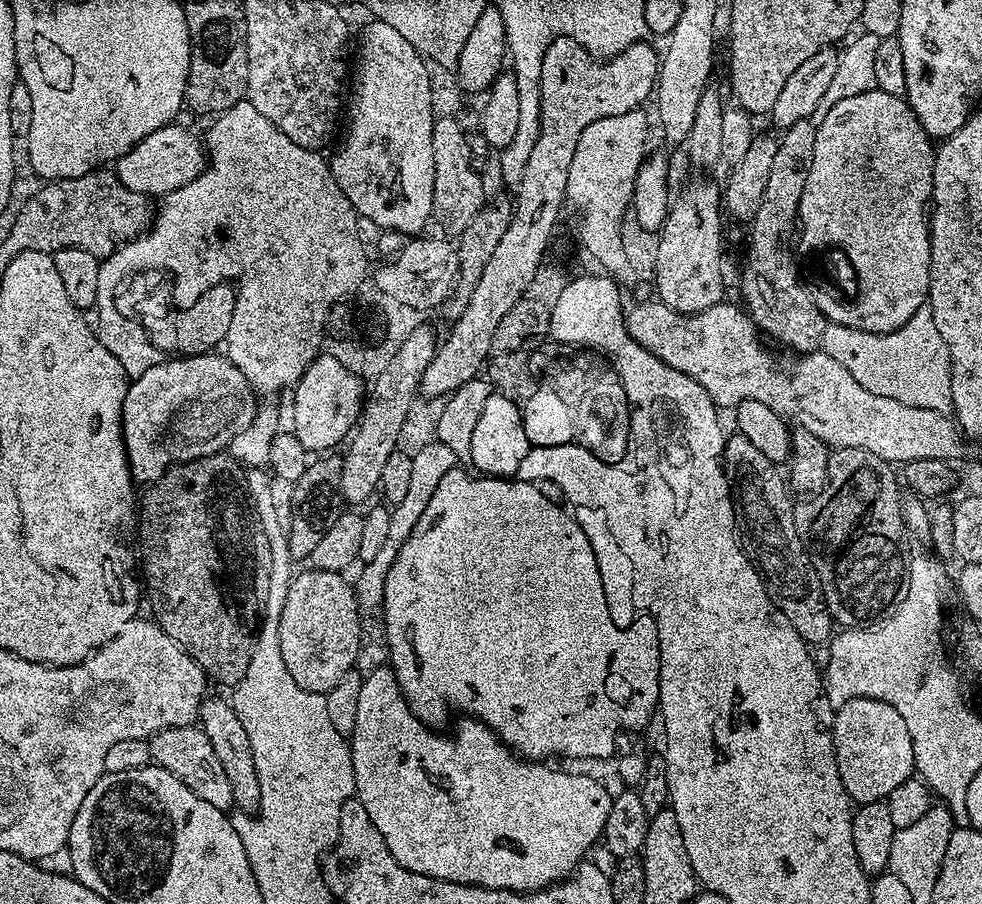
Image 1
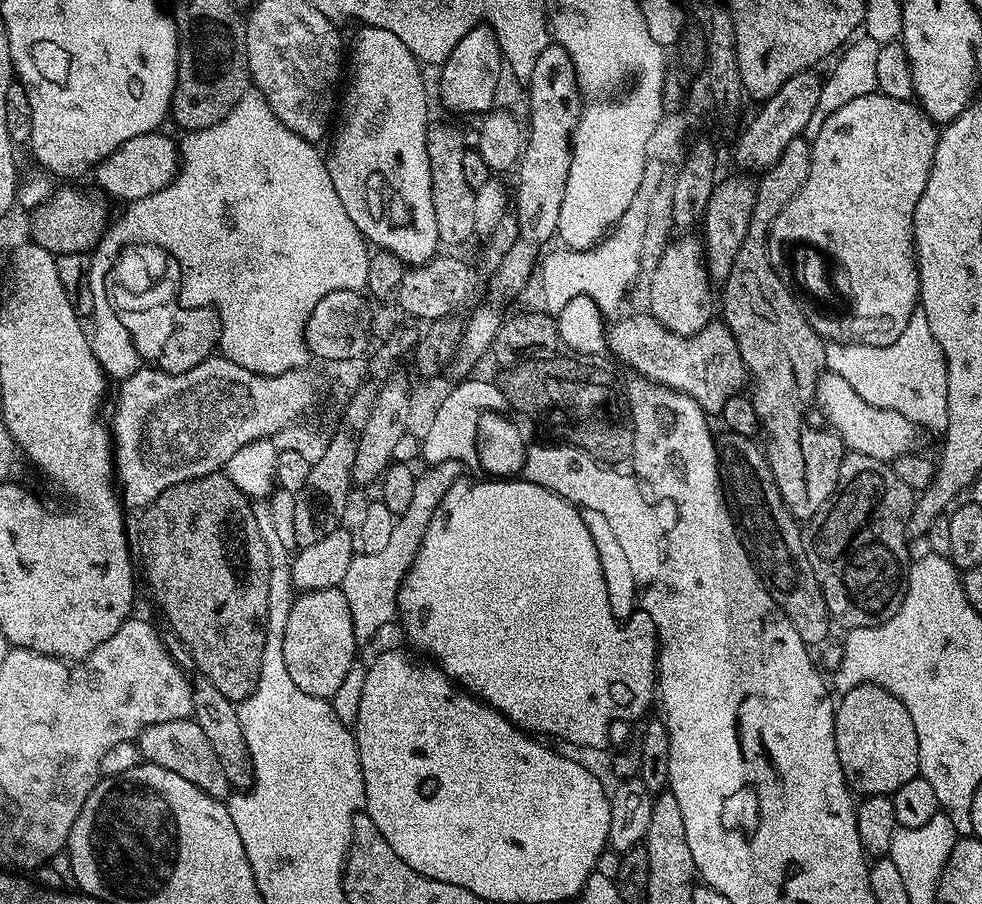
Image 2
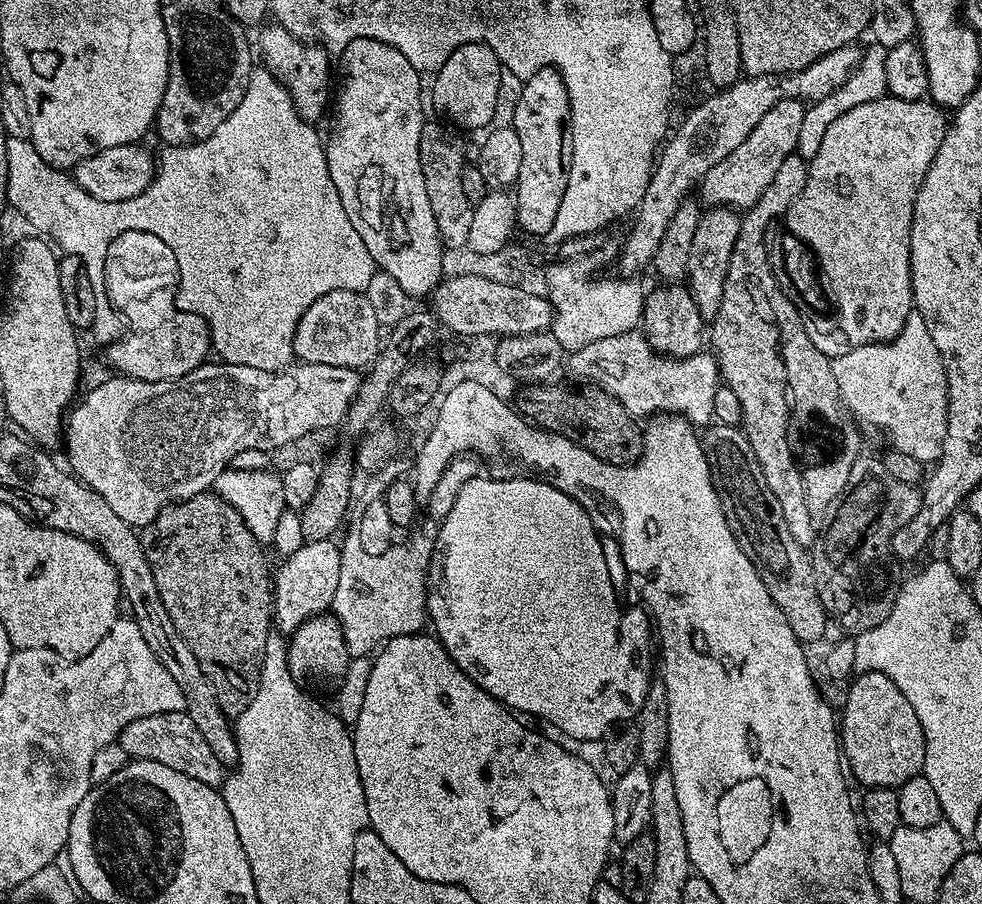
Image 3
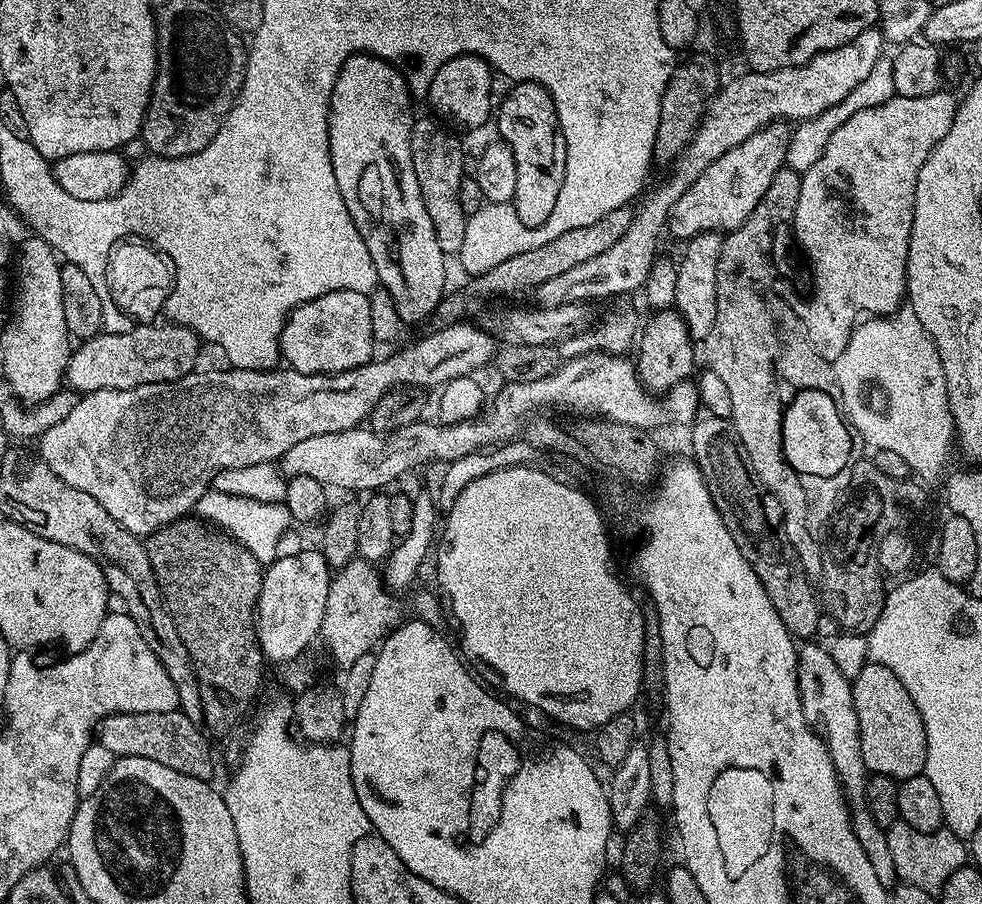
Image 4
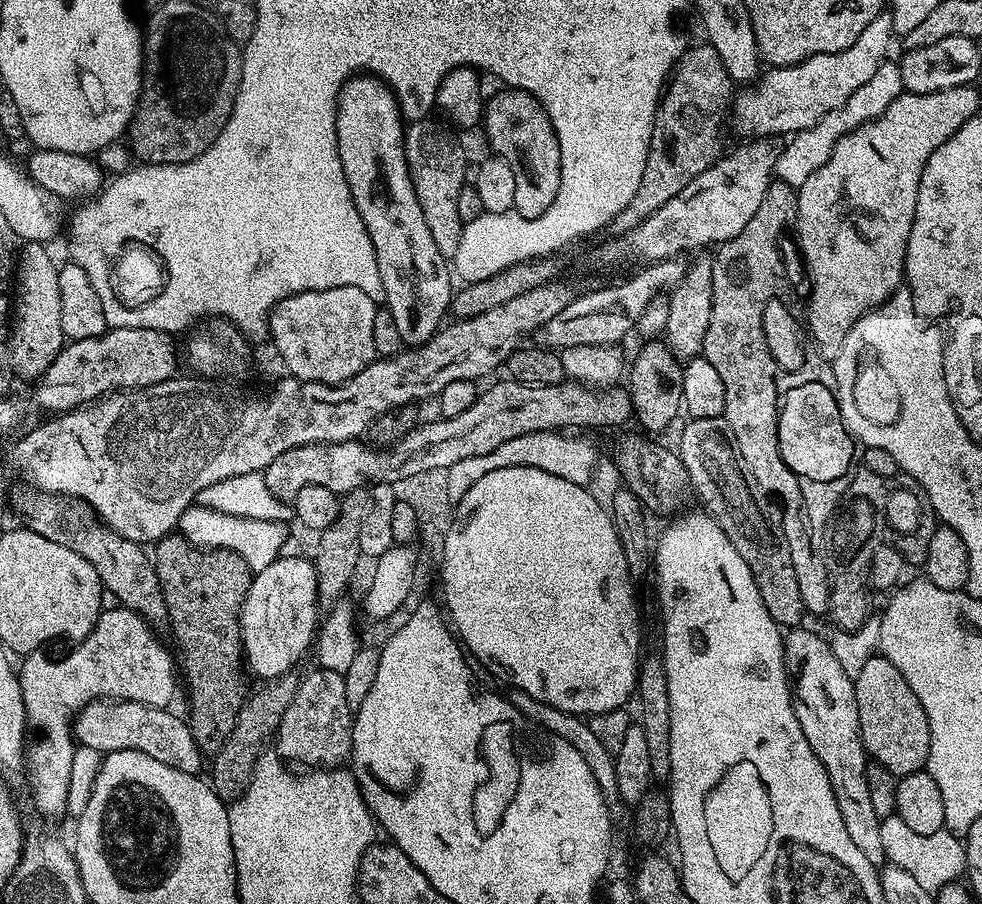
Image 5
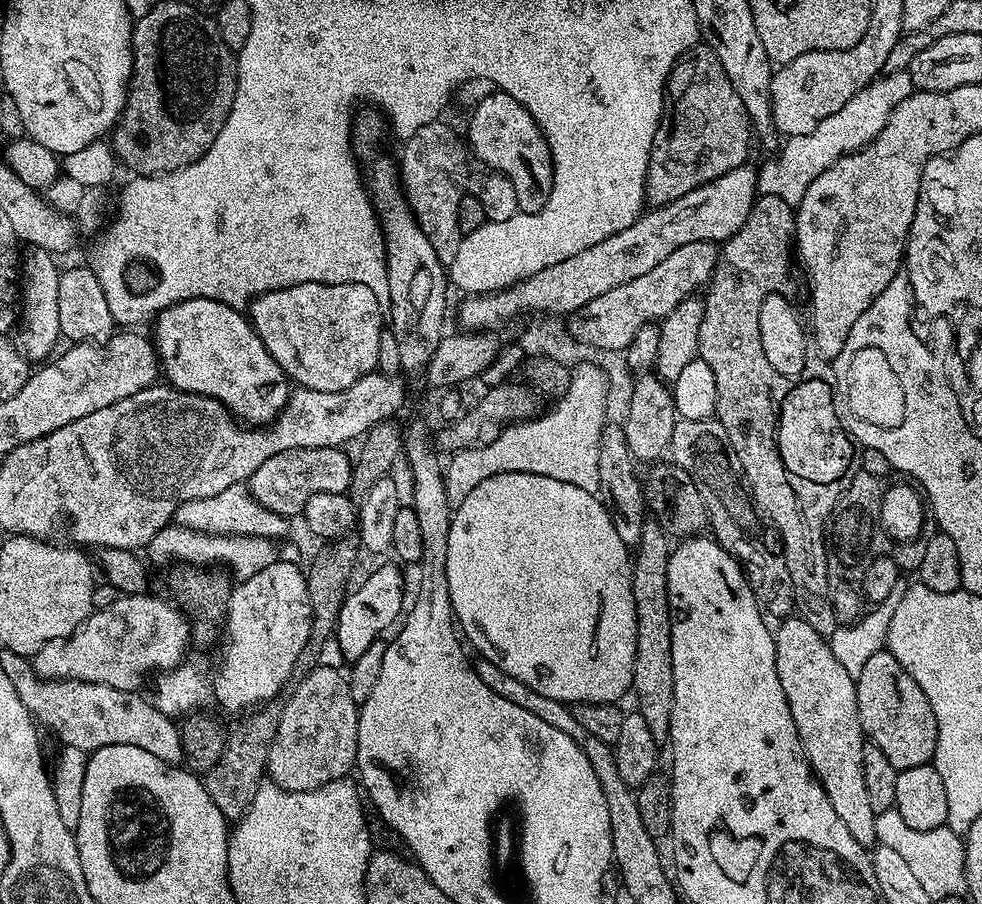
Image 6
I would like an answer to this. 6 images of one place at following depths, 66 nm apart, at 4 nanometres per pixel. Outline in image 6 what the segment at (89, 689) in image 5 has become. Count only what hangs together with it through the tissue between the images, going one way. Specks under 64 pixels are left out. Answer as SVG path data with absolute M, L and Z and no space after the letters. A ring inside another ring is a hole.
M120 594L113 604L97 607L71 636L46 642L31 657L32 671L46 680L81 680L134 692L144 676L177 668L190 645L190 621L171 599L152 595Z

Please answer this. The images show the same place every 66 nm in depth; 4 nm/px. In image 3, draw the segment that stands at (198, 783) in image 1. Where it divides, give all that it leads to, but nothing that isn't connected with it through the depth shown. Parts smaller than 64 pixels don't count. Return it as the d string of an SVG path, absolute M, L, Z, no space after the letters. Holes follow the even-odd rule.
M185 711L138 718L120 731L118 743L129 758L162 762L162 766L170 766L170 770L178 770L178 774L186 774L211 788L219 789L226 779L224 764L214 758L214 750L206 746L206 738L202 738Z

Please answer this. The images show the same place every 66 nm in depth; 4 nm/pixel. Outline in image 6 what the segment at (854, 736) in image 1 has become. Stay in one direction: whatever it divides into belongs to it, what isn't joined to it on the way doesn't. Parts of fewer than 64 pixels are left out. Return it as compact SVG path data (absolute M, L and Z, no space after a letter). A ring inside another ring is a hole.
M887 650L870 654L862 674L854 677L858 694L858 718L862 722L865 737L896 769L922 766L933 763L935 747L938 743L938 722L934 719L934 709L922 694L922 686L902 670L902 662Z

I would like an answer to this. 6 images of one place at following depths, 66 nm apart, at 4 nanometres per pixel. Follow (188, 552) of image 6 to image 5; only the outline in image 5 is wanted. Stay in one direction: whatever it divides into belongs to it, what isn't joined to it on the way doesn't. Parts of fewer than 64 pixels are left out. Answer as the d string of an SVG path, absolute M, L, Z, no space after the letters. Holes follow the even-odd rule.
M193 506L180 515L179 535L189 540L195 548L225 548L242 558L253 574L266 570L270 562L279 560L282 544L290 536L287 523L258 521L250 517L236 517L217 509Z

